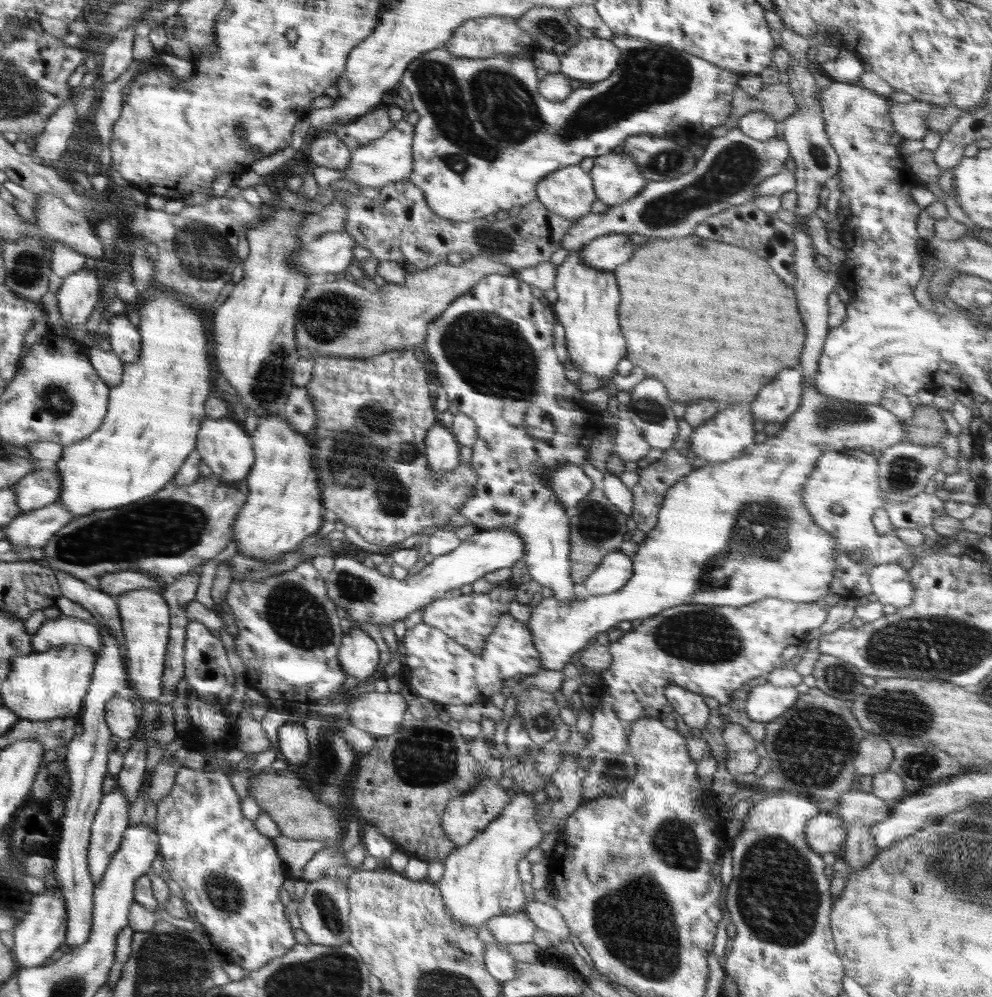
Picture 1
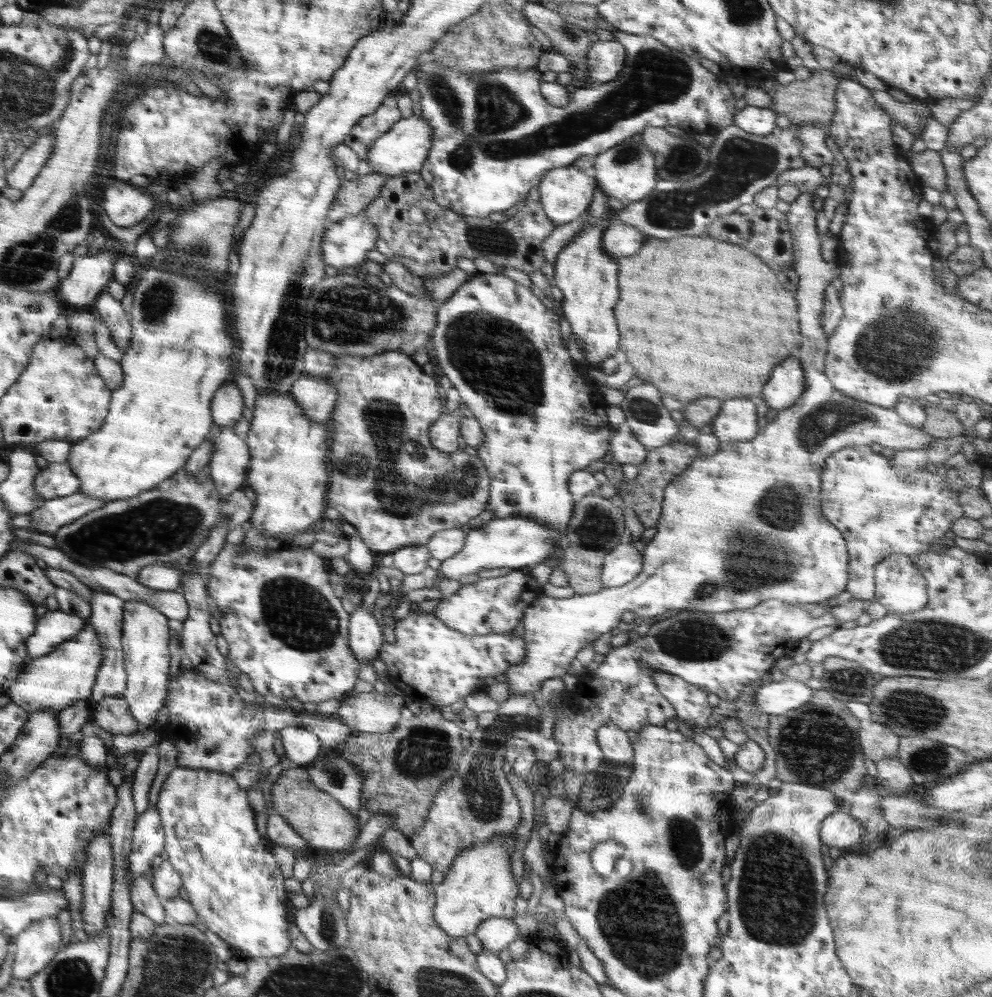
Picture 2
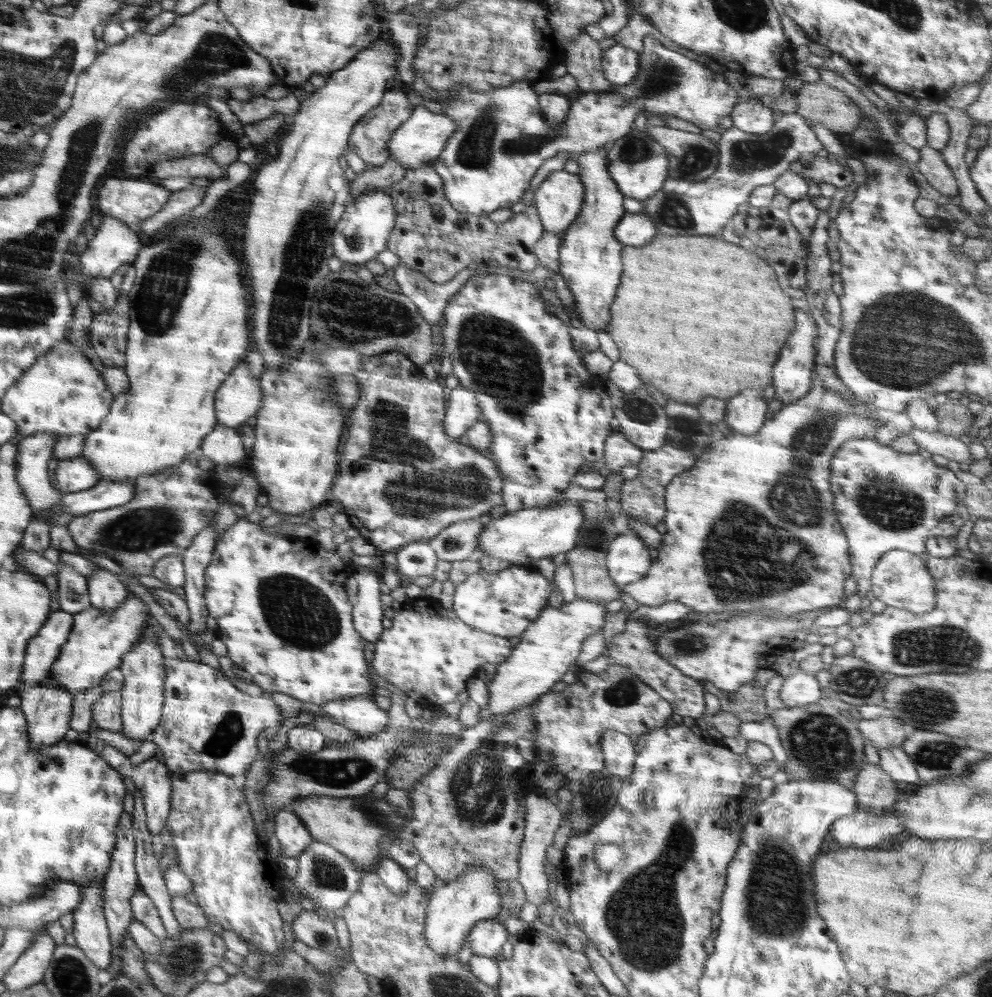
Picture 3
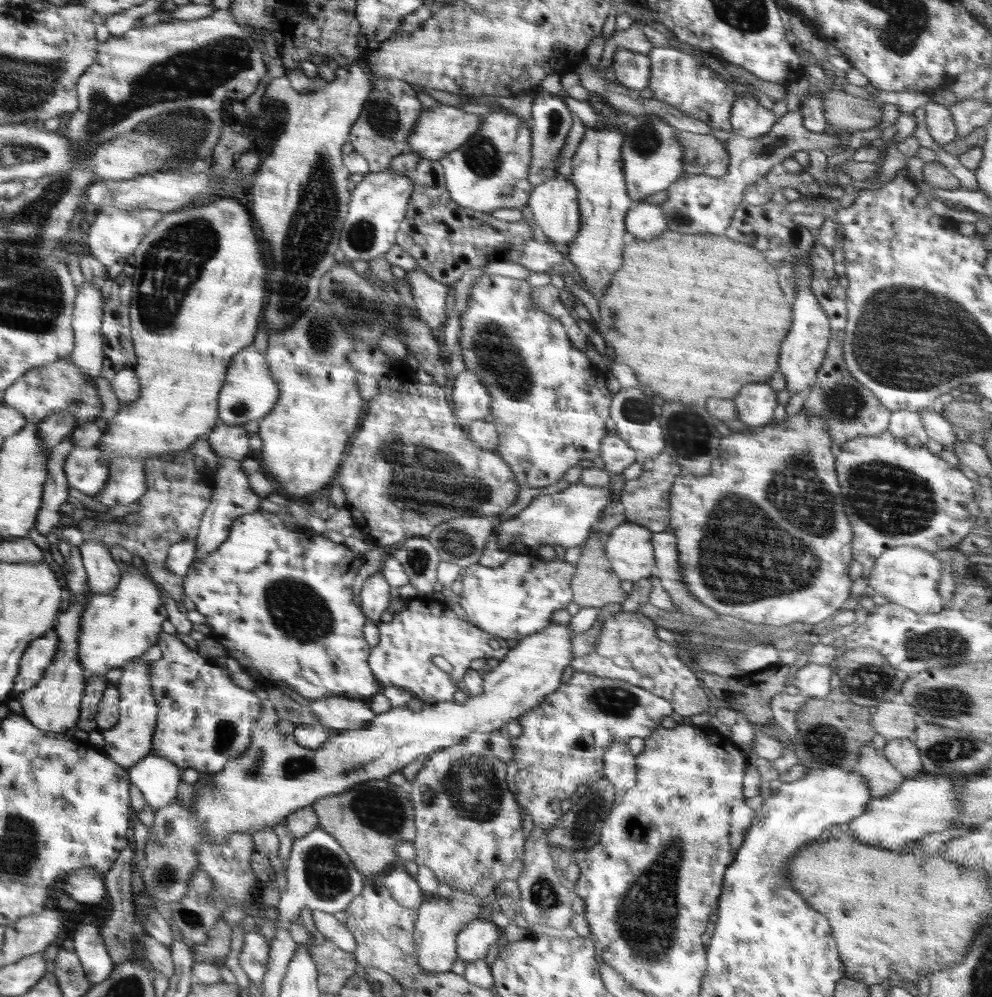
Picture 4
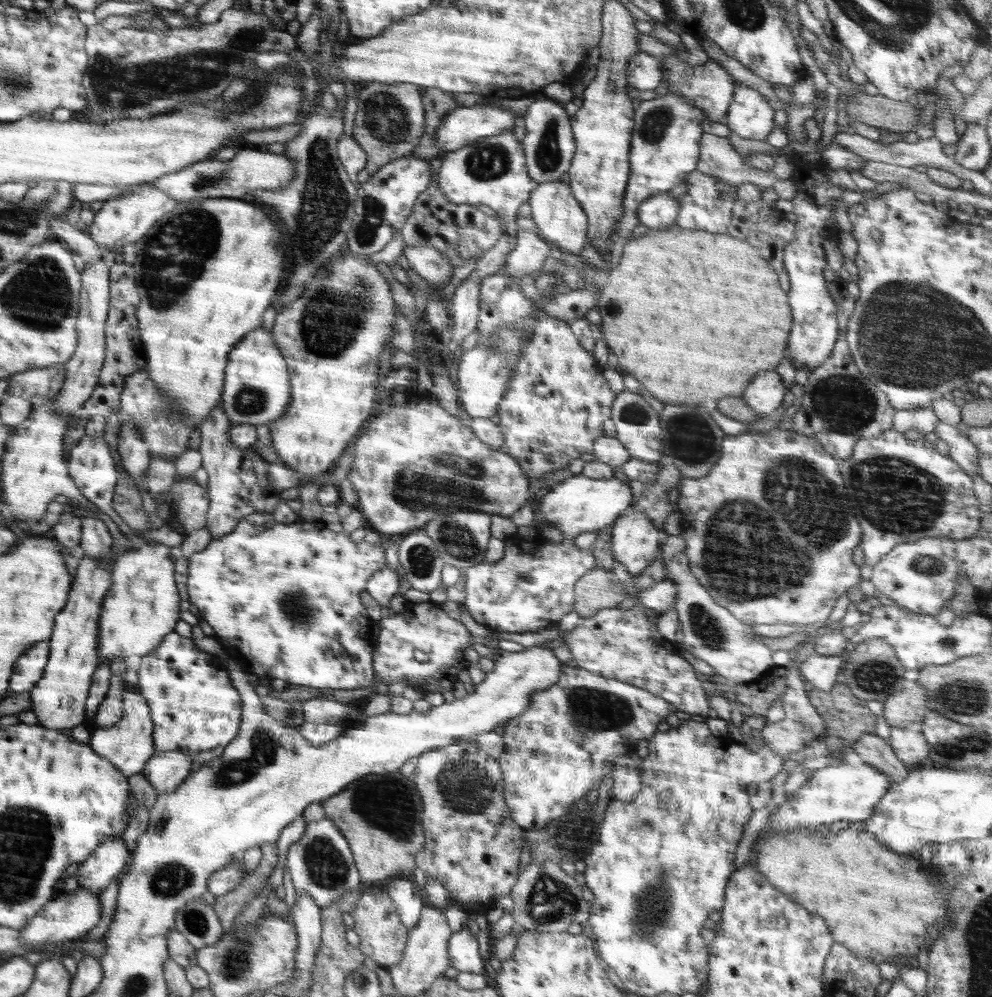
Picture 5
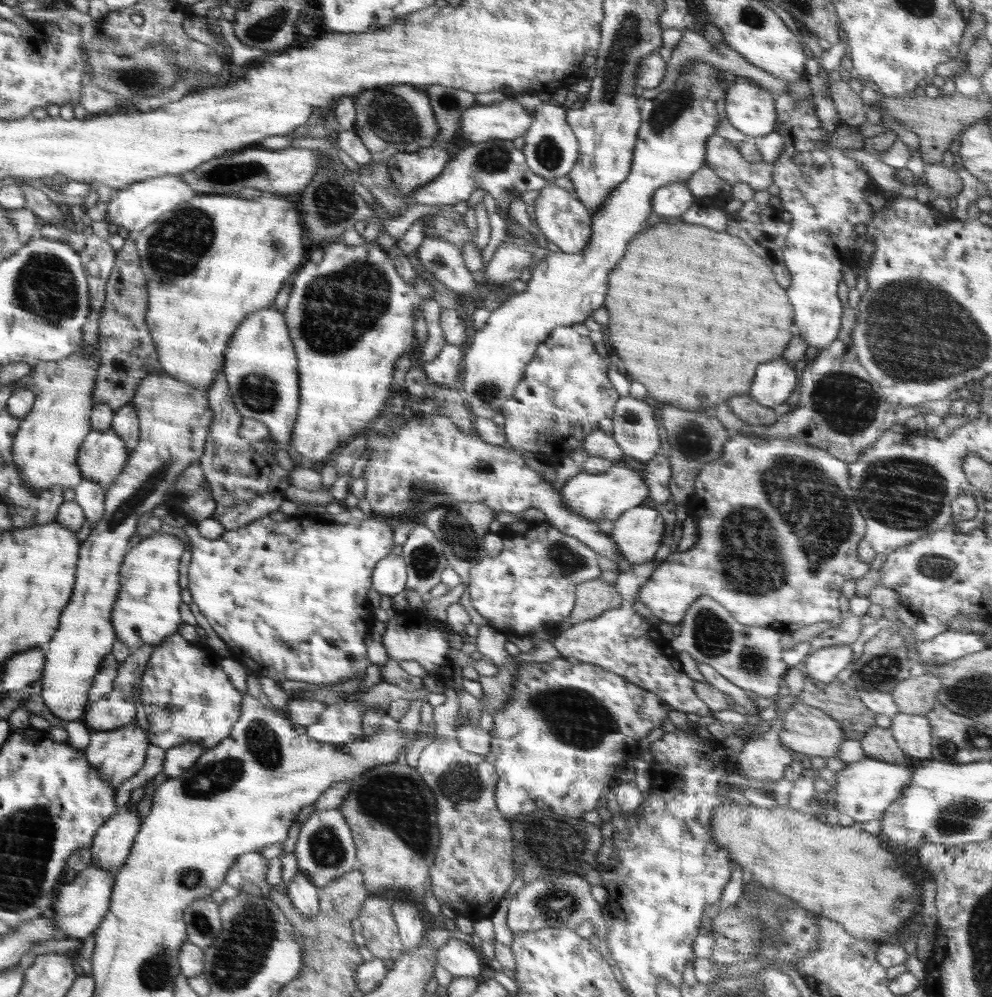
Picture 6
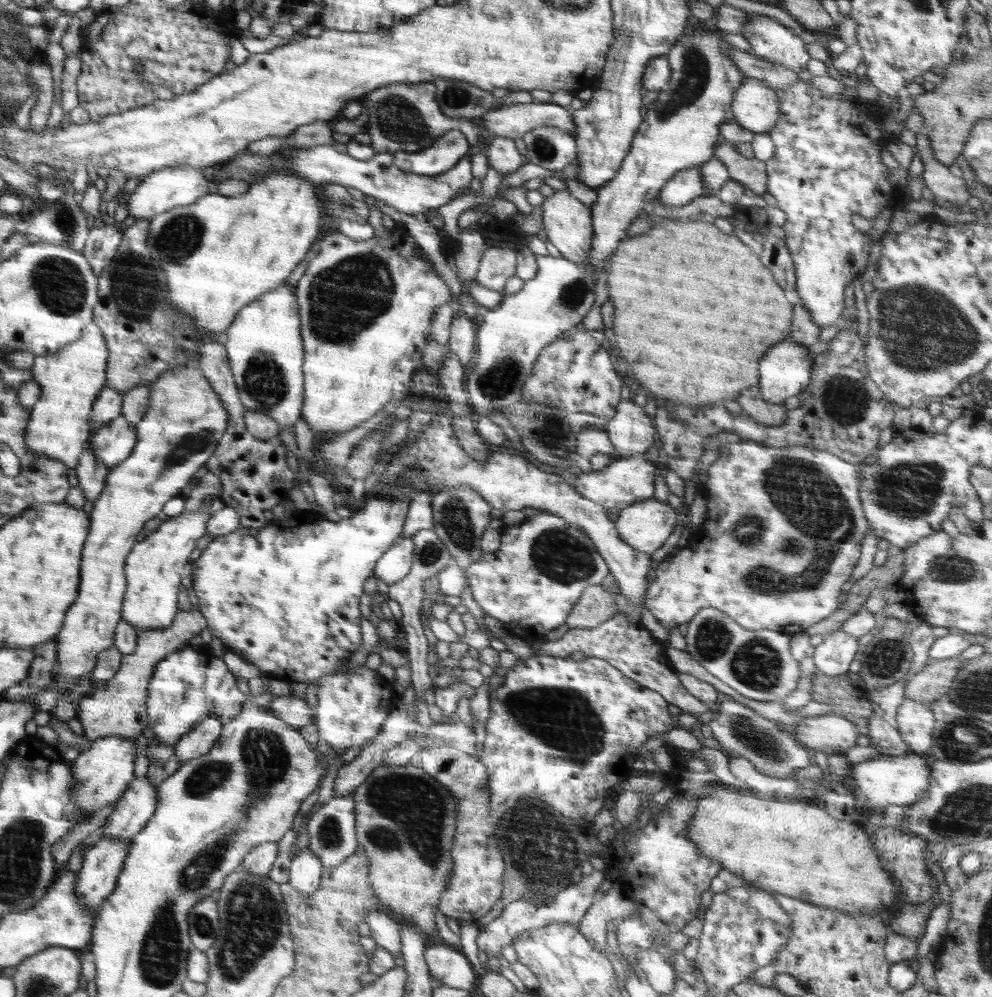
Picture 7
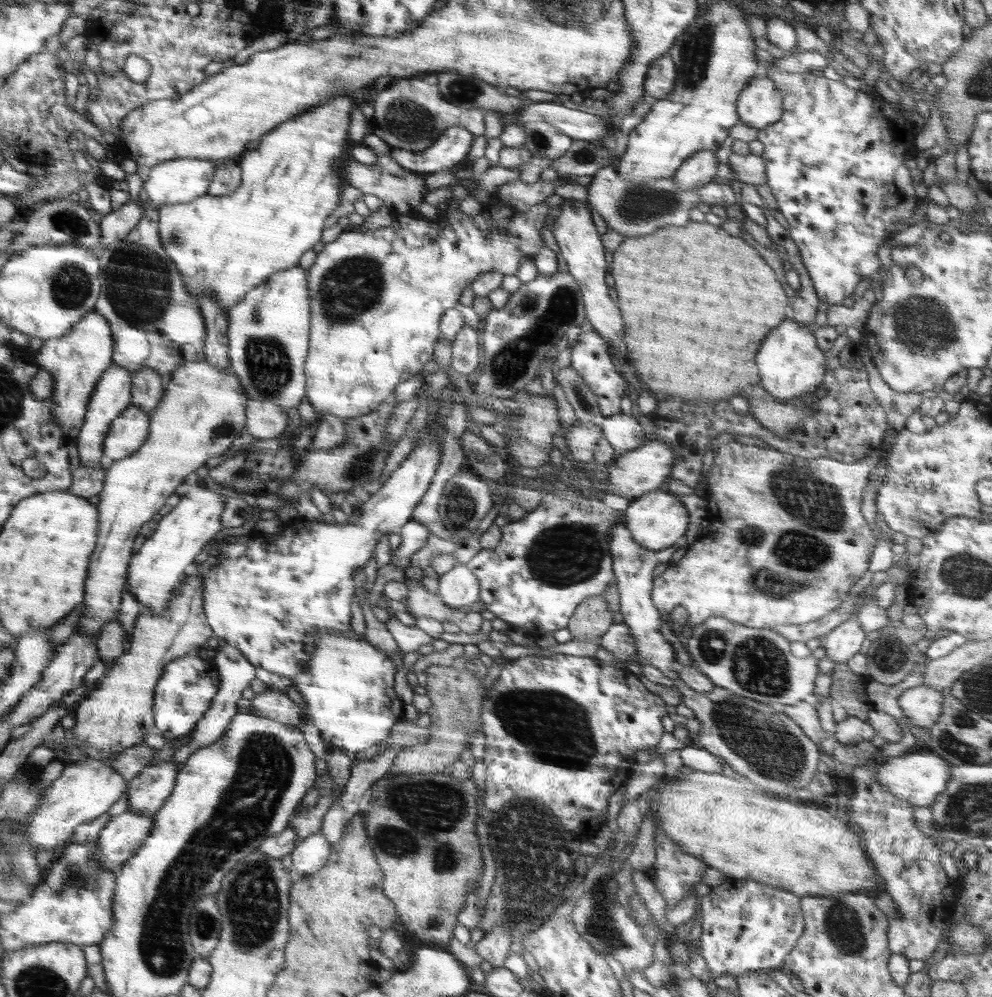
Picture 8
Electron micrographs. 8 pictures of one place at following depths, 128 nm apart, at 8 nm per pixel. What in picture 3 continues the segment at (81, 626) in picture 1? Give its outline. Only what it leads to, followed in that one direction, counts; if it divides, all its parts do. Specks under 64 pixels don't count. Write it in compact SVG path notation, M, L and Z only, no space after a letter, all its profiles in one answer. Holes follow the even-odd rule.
M59 610L46 620L44 627L30 642L22 675L24 688L38 686L48 678L52 666L60 658L61 649L69 641L73 629L73 616Z

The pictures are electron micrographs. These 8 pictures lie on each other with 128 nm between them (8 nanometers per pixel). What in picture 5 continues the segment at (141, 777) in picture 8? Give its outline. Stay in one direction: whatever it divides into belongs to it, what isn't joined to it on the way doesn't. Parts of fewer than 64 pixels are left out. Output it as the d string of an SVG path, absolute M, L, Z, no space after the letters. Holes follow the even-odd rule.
M123 835L106 839L85 864L79 866L75 876L78 887L101 893L127 865L131 853Z

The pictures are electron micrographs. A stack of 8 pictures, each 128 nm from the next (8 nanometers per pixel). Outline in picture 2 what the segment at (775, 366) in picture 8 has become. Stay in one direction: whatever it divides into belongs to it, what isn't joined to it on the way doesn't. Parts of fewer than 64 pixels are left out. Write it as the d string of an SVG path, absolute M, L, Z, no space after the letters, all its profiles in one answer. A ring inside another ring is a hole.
M742 397L723 401L720 412L710 425L718 442L728 443L730 441L752 440L758 434L760 424L762 422L758 418L756 398Z

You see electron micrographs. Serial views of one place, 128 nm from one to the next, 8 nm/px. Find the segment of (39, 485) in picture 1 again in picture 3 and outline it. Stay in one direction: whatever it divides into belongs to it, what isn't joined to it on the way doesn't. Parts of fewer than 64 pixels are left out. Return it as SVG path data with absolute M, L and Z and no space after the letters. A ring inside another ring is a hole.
M82 455L71 459L59 459L55 475L54 489L63 493L88 490L96 486L101 479L97 469Z

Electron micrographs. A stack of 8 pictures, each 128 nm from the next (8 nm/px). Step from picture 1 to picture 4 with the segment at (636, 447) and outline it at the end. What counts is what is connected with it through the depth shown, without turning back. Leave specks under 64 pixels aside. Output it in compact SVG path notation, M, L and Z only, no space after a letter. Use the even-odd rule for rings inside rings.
M610 434L602 439L600 457L605 464L605 469L611 474L621 474L628 466L637 461L634 448L630 448L620 436Z

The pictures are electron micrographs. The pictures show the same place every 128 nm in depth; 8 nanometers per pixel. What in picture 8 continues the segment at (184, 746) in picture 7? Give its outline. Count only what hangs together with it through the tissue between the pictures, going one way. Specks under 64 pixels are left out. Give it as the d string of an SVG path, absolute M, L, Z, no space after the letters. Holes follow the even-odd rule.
M228 644L224 647L218 648L213 664L216 665L216 668L218 668L218 674L220 674L220 687L218 687L218 693L216 693L209 710L196 724L195 730L189 736L189 744L194 742L199 748L214 743L218 737L222 736L222 733L226 731L232 718L237 714L237 703L241 698L242 691L246 690L246 688L250 686L252 680L256 678L256 667L248 662L248 660L242 655L242 652L239 652L238 648L229 646Z

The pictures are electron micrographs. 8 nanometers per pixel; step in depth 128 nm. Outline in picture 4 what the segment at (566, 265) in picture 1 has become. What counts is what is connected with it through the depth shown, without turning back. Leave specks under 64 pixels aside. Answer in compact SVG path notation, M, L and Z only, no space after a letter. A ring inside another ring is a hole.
M592 93L587 102L596 113L599 113L605 123L605 128L603 130L593 130L593 128L585 130L577 150L571 158L572 176L570 182L578 192L580 221L582 221L582 224L580 224L579 234L575 237L574 242L568 244L568 258L575 264L580 274L581 285L588 286L588 291L591 291L595 298L598 298L606 292L606 289L612 283L612 275L622 266L622 251L626 248L628 242L625 218L628 211L634 206L634 202L629 197L625 184L622 159L624 122L620 118L620 114L610 108L611 105L600 93Z

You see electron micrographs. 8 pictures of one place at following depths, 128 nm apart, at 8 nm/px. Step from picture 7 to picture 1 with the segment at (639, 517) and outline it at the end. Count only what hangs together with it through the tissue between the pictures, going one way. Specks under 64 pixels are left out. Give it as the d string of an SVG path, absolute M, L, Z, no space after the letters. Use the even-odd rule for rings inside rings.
M621 550L607 554L598 568L582 584L582 591L586 596L603 596L623 588L633 576L632 557Z

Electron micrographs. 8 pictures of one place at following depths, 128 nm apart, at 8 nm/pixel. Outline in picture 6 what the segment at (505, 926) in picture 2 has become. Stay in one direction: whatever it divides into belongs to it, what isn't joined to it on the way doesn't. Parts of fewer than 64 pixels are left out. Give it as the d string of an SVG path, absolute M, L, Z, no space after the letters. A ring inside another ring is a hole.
M452 938L438 949L437 964L446 968L453 978L479 979L482 959L474 945Z

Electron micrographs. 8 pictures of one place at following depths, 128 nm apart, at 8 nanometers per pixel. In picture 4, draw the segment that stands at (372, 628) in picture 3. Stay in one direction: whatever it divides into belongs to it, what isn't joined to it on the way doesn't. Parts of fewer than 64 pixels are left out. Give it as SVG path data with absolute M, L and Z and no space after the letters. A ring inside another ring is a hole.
M380 571L370 576L360 590L360 608L365 619L370 619L377 626L381 623L380 616L386 610L390 610L393 599L390 596L390 584L386 582Z

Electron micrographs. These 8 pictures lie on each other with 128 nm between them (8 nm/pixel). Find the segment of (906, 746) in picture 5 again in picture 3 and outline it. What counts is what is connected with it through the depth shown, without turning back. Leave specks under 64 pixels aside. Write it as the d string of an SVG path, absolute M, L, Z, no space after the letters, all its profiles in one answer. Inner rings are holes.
M902 747L882 748L879 752L879 765L896 782L918 783L919 776L916 773L914 763Z

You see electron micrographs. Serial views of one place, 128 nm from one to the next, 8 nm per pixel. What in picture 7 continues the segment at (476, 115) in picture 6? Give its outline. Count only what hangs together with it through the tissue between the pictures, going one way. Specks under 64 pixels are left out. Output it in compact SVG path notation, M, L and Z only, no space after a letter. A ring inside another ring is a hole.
M532 102L499 107L477 119L483 129L507 138L518 139L534 128L552 126L570 135L575 134L572 110L552 102ZM483 118L483 120L481 120Z

